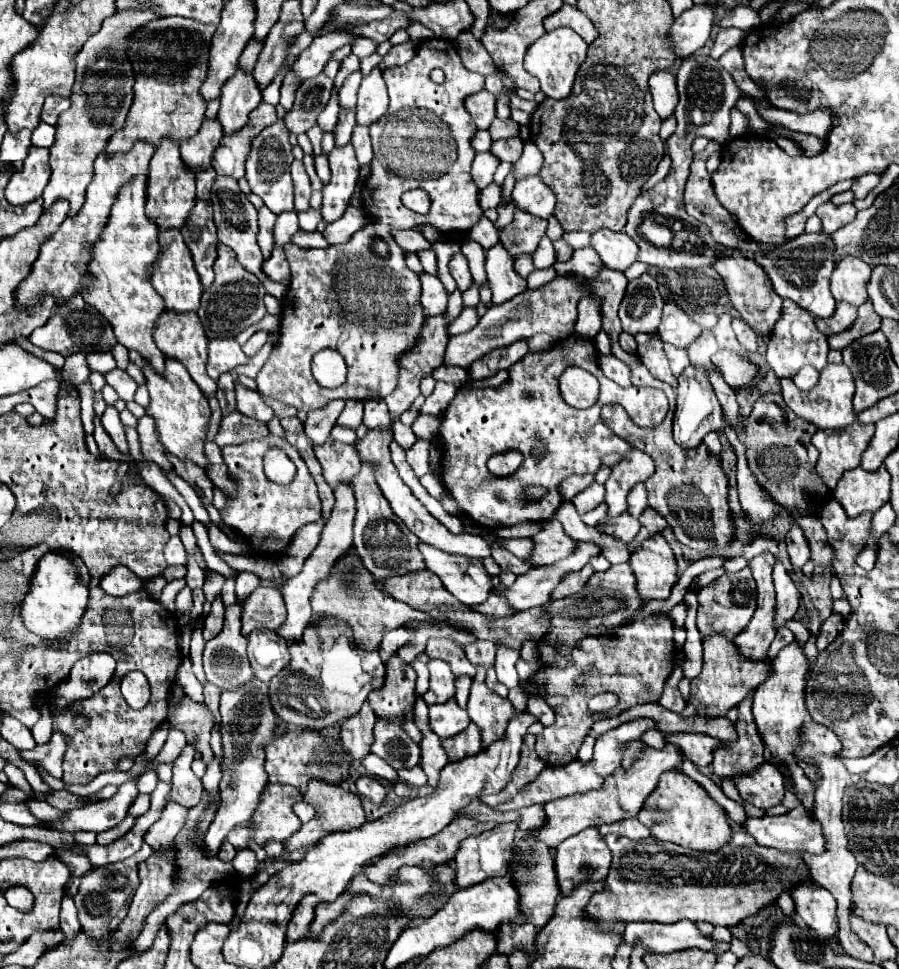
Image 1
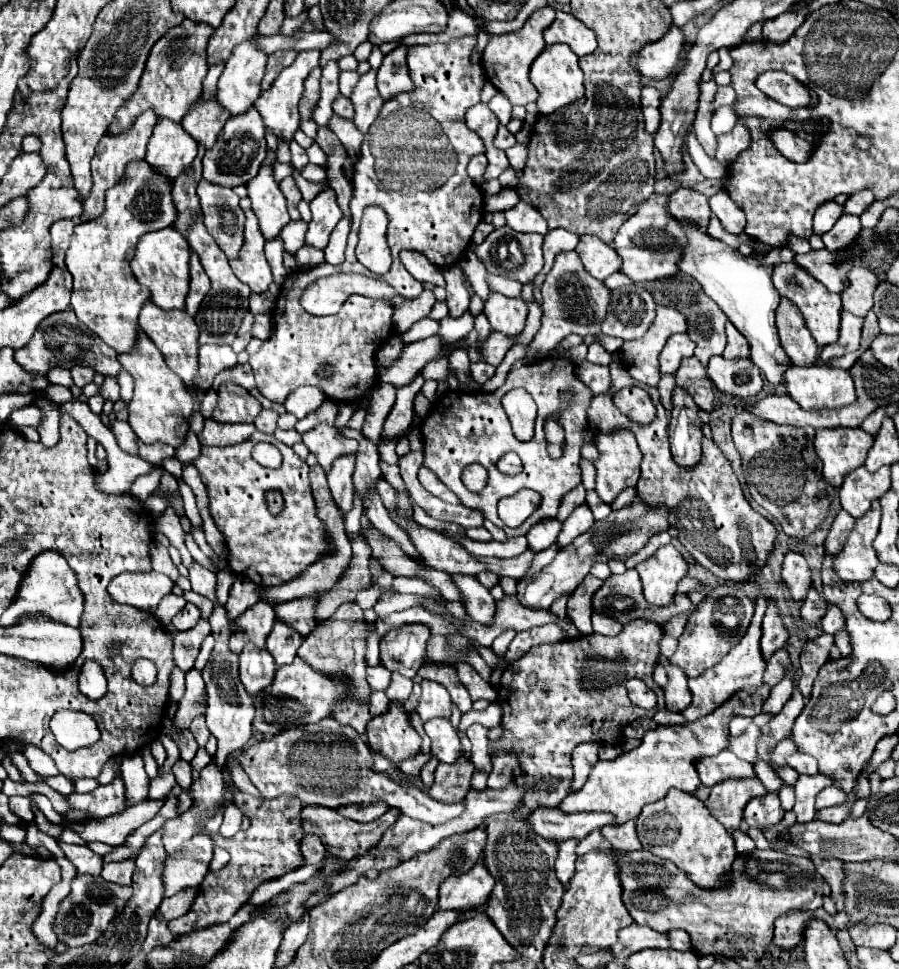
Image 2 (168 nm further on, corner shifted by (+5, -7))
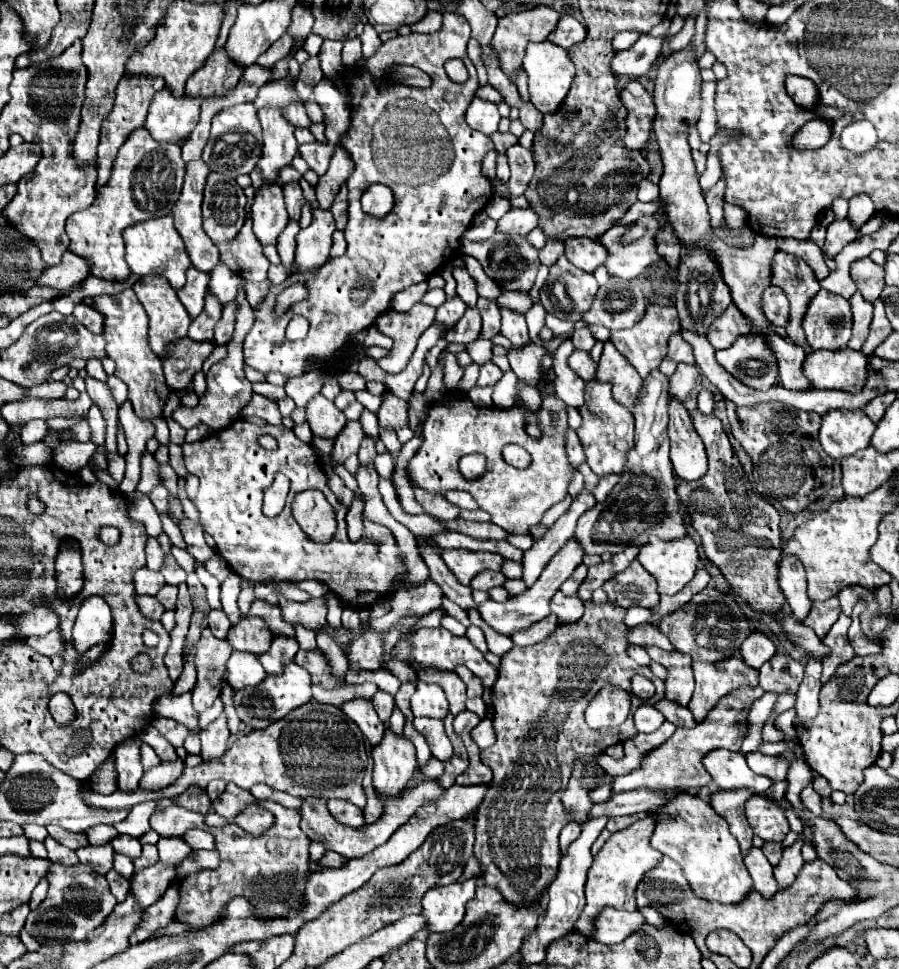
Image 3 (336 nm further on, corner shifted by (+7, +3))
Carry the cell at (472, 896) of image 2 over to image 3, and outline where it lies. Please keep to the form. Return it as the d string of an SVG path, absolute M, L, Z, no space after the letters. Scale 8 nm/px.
M478 876L466 882L452 882L440 888L432 888L422 898L422 914L430 932L450 932L464 918L464 906L476 892Z

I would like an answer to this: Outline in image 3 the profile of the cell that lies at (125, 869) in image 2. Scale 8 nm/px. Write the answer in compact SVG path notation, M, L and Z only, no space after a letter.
M110 870L110 872L106 874L106 880L108 880L110 890L112 890L112 894L116 896L116 900L118 900L118 902L122 902L122 900L126 898L126 892L128 892L128 886L130 886L128 878L120 876L116 870Z

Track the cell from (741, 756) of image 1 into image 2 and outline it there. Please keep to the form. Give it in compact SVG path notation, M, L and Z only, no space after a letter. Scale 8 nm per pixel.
M758 778L720 782L712 788L706 808L732 834L740 828L744 806L758 796L766 796L766 788Z

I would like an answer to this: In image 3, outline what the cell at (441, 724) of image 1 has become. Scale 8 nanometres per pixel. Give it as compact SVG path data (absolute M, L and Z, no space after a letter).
M414 718L414 726L420 734L426 736L426 742L432 750L432 756L436 756L442 762L448 762L454 754L452 742L448 740L444 732L444 722L442 720L432 720L432 718Z

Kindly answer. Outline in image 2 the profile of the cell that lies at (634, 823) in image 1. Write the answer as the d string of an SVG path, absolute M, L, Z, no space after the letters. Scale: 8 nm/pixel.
M634 820L618 824L618 826L604 826L600 832L606 840L612 842L614 850L622 850L622 852L642 850L642 844L638 842L638 836L636 836L636 822Z

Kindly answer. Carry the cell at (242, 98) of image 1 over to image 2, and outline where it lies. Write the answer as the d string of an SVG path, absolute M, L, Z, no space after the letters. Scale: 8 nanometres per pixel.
M254 34L250 40L238 44L232 50L218 80L216 98L230 114L246 112L260 96L258 86L262 82L268 54L258 48L258 36L260 34Z

